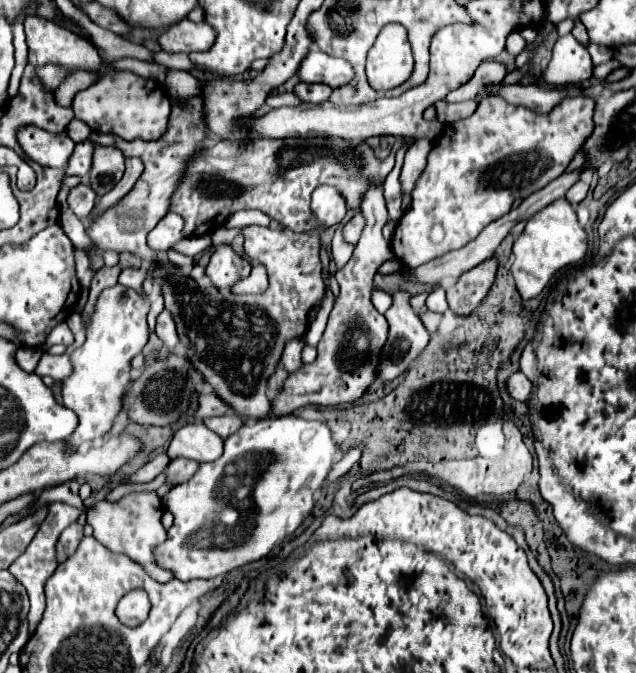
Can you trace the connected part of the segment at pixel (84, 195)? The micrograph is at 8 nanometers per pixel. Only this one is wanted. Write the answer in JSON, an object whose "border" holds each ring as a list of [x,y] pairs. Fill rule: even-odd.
{"border":[[[78,184],[70,190],[68,196],[68,206],[70,210],[84,222],[84,226],[88,226],[88,216],[92,212],[92,208],[96,206],[96,194],[88,184]]]}

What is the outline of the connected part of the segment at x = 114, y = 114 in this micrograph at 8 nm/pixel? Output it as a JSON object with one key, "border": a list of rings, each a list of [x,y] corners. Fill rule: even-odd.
{"border":[[[102,60],[100,68],[96,68],[92,72],[98,76],[98,80],[90,88],[80,90],[74,98],[74,116],[78,120],[86,122],[94,132],[116,134],[116,136],[122,136],[124,140],[136,140],[136,138],[158,140],[160,136],[164,136],[164,132],[168,130],[168,118],[170,118],[170,112],[172,112],[172,100],[164,92],[164,86],[160,86],[152,80],[144,80],[130,70],[116,70],[112,66],[112,62],[108,62],[108,60]]]}

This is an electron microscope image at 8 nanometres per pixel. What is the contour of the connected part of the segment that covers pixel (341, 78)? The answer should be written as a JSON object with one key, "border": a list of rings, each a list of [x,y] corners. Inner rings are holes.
{"border":[[[310,50],[304,58],[304,64],[300,64],[298,78],[304,82],[322,82],[332,88],[340,88],[352,82],[354,70],[344,58],[336,58],[320,50]]]}

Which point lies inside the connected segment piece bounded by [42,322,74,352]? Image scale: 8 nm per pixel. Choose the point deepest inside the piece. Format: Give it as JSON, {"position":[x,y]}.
{"position":[61,334]}

